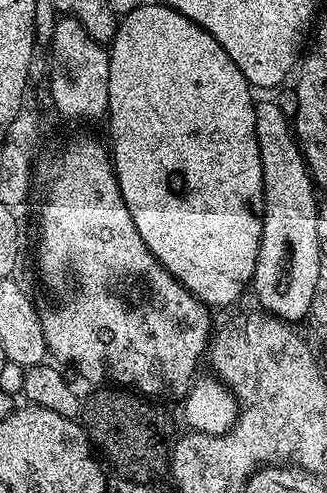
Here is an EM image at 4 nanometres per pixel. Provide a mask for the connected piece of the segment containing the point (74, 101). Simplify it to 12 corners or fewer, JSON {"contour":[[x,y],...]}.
{"contour":[[72,16],[49,45],[54,110],[103,120],[108,49]]}

